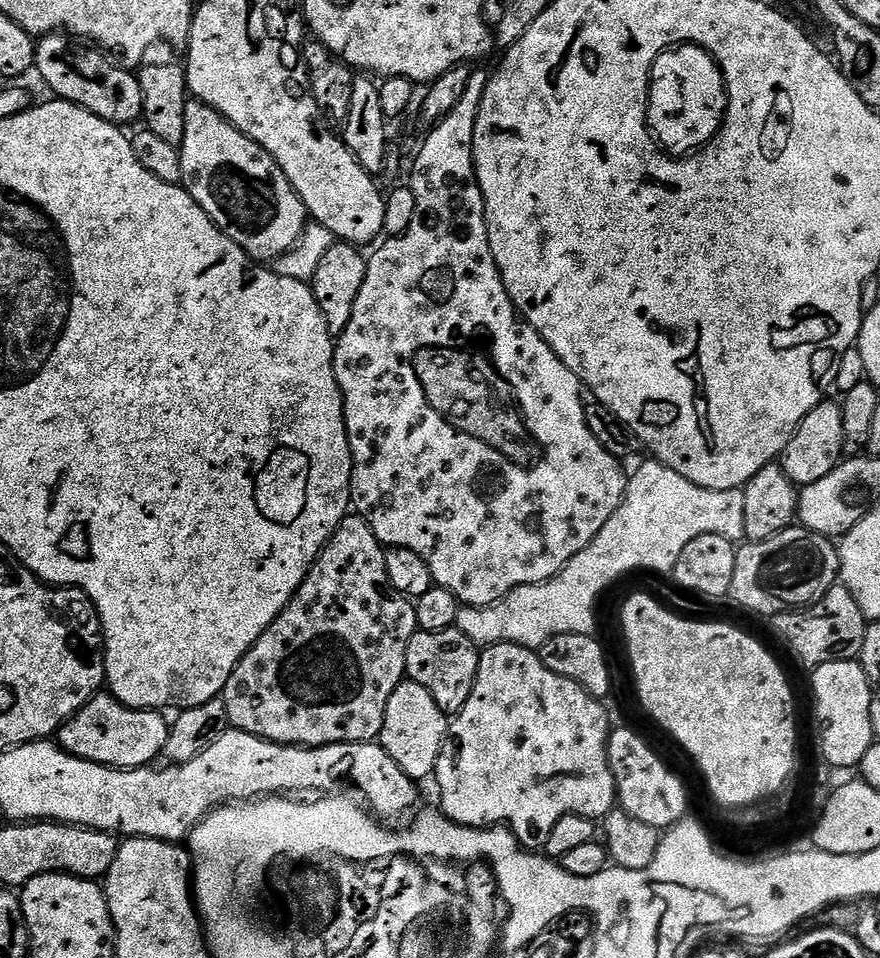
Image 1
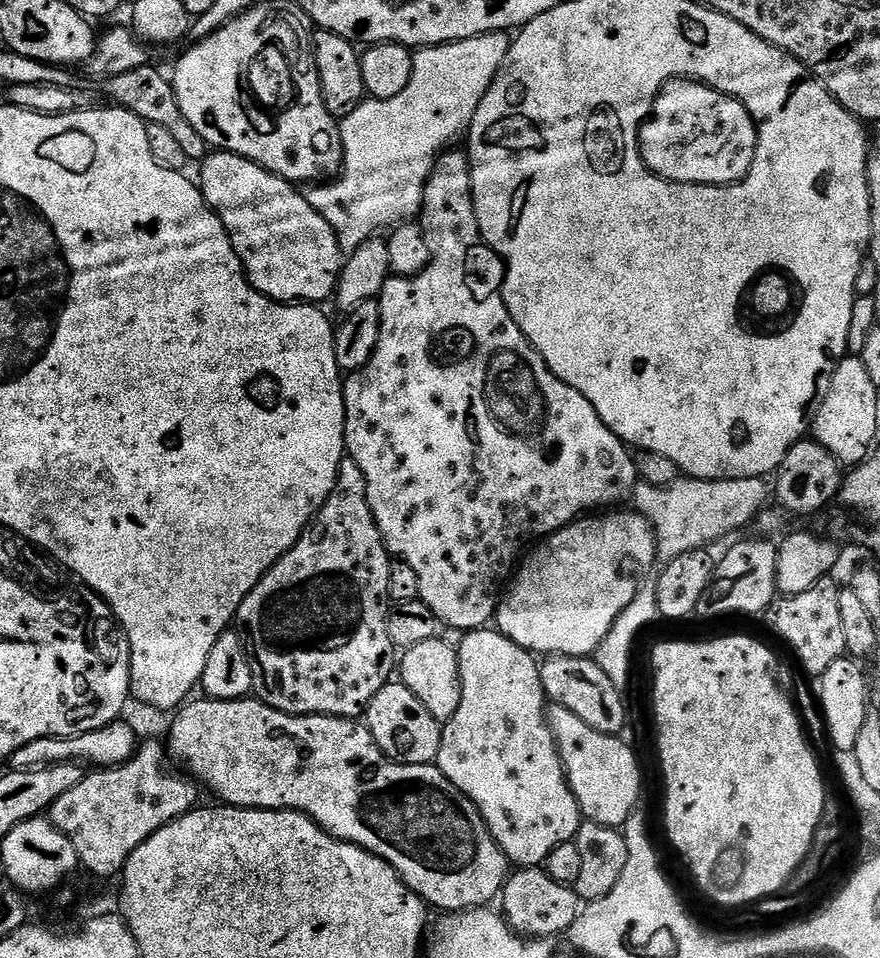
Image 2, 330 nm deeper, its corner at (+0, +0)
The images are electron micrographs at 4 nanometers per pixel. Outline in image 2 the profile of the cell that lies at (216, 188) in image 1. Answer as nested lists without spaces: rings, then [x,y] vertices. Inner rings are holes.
[[[213,151],[199,168],[200,193],[228,231],[244,274],[257,292],[272,300],[315,305],[335,293],[342,267],[340,243],[330,222],[306,202],[303,191],[233,152]]]

